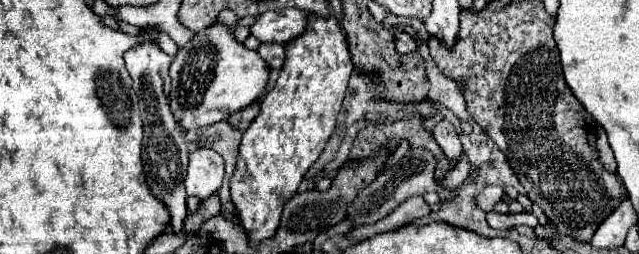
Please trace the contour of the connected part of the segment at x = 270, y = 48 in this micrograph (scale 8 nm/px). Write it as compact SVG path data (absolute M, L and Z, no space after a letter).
M262 43L258 53L262 55L262 59L266 59L270 69L280 69L284 65L284 59L286 59L284 43Z

